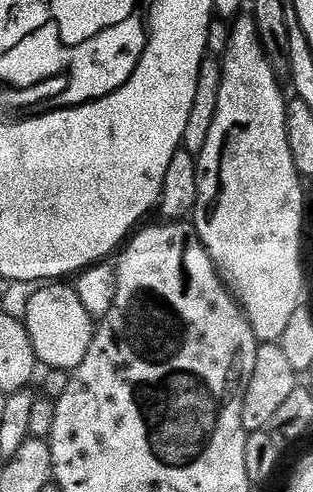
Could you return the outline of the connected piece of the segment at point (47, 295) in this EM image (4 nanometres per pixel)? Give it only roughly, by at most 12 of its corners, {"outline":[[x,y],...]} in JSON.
{"outline":[[38,286],[23,322],[38,364],[71,373],[95,320],[76,286]]}

